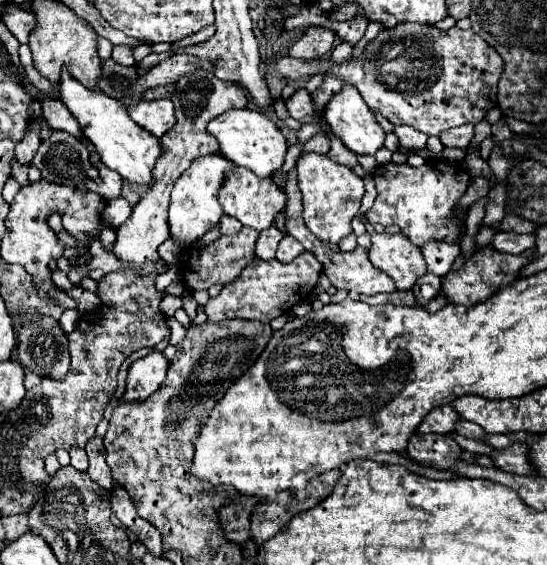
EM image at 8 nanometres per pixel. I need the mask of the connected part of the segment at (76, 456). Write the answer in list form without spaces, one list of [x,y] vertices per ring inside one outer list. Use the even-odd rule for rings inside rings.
[[[71,447],[69,449],[69,455],[71,455],[71,465],[77,469],[77,471],[87,471],[87,453],[79,447]]]

